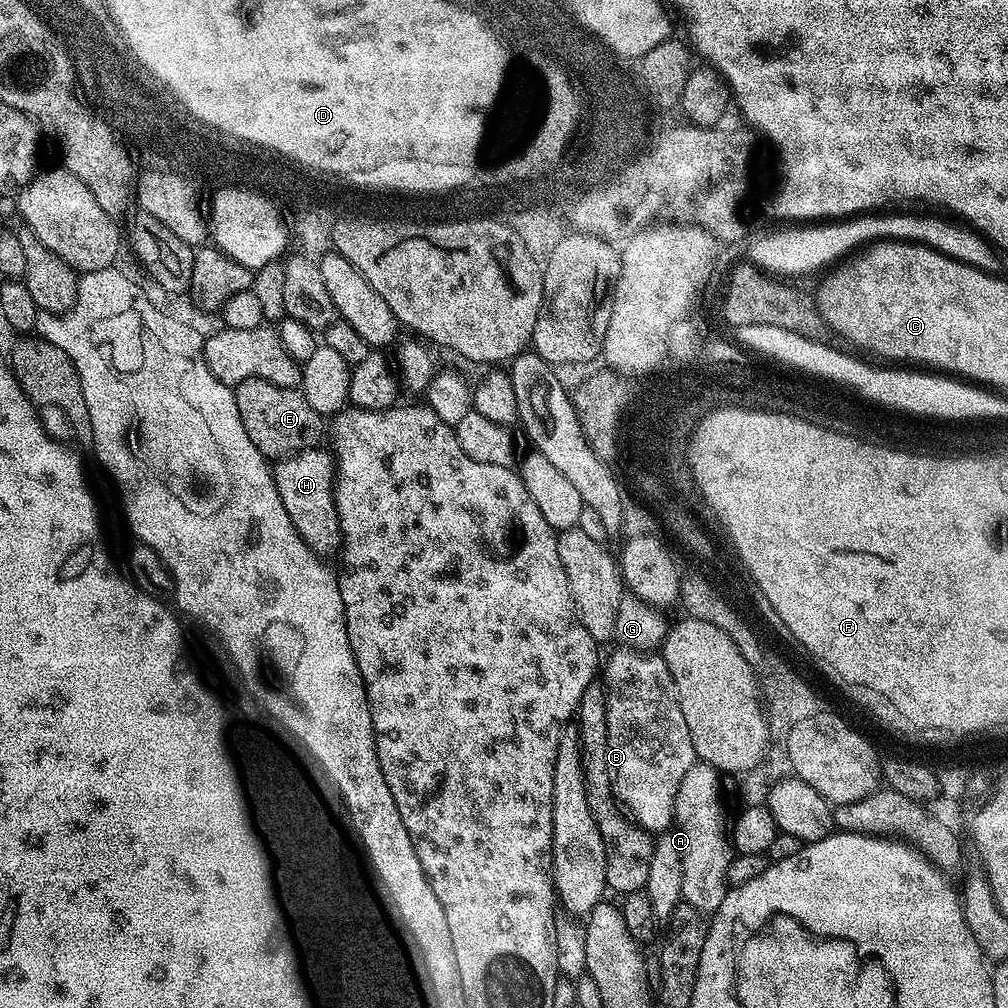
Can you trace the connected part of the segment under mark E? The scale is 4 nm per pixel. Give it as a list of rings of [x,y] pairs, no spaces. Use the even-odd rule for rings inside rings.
[[[246,378],[246,382],[235,385],[234,391],[238,414],[242,418],[242,426],[246,426],[246,434],[250,434],[250,442],[254,442],[269,461],[279,462],[321,443],[322,417],[310,402],[306,402],[299,388],[274,386],[274,382],[266,382],[262,378]]]

